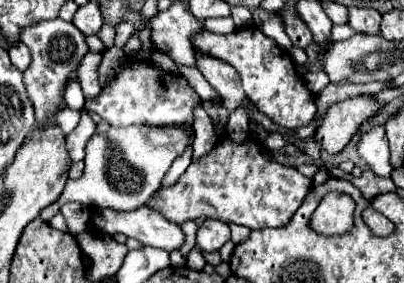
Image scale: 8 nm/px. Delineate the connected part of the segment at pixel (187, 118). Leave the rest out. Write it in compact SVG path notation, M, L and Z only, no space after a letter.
M127 59L121 67L119 77L111 87L103 89L97 99L85 103L85 109L95 111L101 119L113 127L127 125L171 125L171 123L193 123L193 107L199 103L199 95L187 85L185 79L177 81L173 75L161 71L153 63L137 63Z

